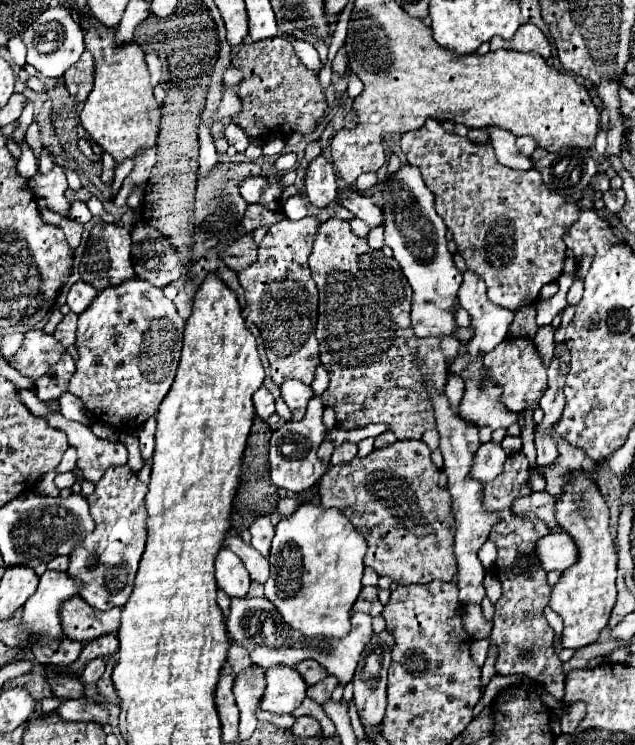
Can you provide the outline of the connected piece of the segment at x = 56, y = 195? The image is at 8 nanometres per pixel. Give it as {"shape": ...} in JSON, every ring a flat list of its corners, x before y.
{"shape":[[58,164,42,178,32,178,32,190,36,192,36,196,44,198,46,206,52,212,58,212,60,216,68,216,68,210,70,210,70,202,64,196,66,188,68,188,66,174,64,174,64,168]]}

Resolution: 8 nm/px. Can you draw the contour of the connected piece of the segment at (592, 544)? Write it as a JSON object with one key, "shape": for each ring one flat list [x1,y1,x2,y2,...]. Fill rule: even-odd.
{"shape":[[580,470,580,472,570,472,564,478,564,490,560,496,556,496,556,504,554,504,554,516,558,526,572,536,576,548,578,548,578,560,566,568,558,580,558,584,552,586,552,594,550,594,550,608,554,612,558,612,564,620,564,632,562,632,562,648,582,648,586,644,596,642,600,630,608,624,608,616,610,610,616,602,616,546,612,534,610,533,610,526,608,526,608,506,604,502,604,496,600,494,596,482,590,478,588,472]]}

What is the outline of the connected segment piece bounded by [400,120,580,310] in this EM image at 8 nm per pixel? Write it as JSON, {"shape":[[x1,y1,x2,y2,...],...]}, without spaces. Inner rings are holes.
{"shape":[[426,120,418,130,402,134,402,152,408,162,418,166,424,184,436,198,436,212,442,216,444,224,454,236,458,254,464,258,466,268,472,270,486,282,488,300,508,310,516,306,526,306,536,302,538,292,544,284,558,280,564,268,566,244,562,240,568,232,572,220,576,220,580,208,576,202,566,202,566,198,552,194,536,170,512,170,502,166,488,142,476,144,458,134,444,132,438,120]]}

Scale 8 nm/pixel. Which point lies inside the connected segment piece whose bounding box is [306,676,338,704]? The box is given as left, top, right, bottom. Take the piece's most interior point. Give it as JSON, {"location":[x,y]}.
{"location":[322,691]}

